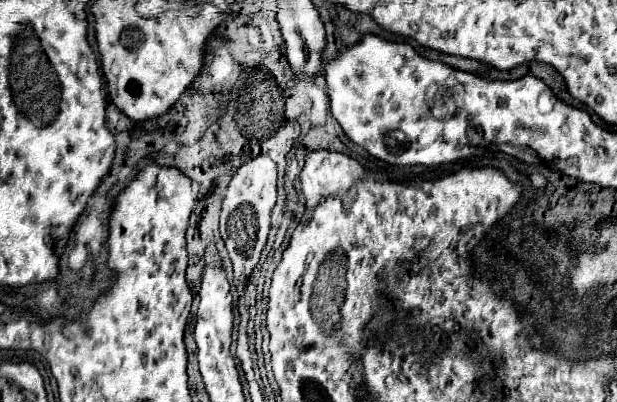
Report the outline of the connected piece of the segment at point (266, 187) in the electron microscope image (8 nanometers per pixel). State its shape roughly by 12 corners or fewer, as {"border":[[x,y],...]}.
{"border":[[259,156],[231,178],[219,232],[247,284],[271,232],[277,166]]}

